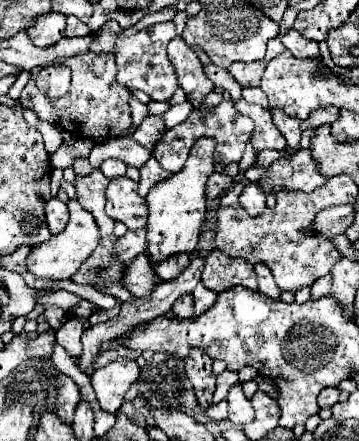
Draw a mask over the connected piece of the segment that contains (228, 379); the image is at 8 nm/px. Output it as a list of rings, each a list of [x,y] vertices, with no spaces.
[[[223,370],[223,372],[217,376],[217,390],[215,390],[215,394],[213,394],[213,400],[215,400],[215,402],[223,400],[223,398],[227,396],[229,388],[231,388],[233,384],[237,384],[237,382],[239,382],[239,378],[237,378],[235,372]]]

